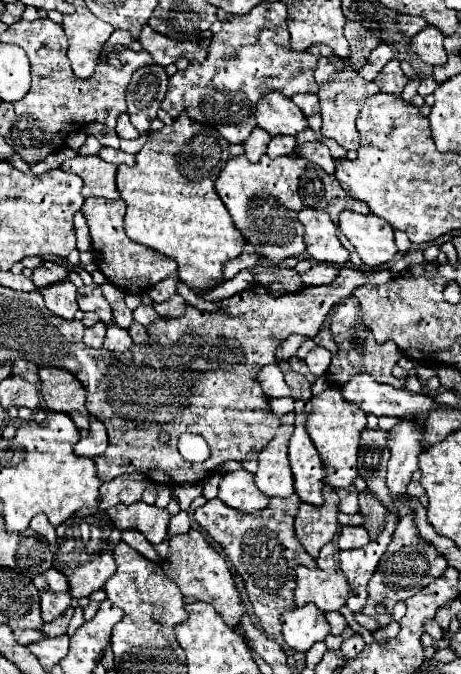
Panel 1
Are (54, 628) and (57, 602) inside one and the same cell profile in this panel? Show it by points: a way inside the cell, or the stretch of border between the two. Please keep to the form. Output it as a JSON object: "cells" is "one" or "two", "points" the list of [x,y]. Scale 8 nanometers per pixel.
{"cells":"two","points":[[46,622],[56,619],[70,606]]}

